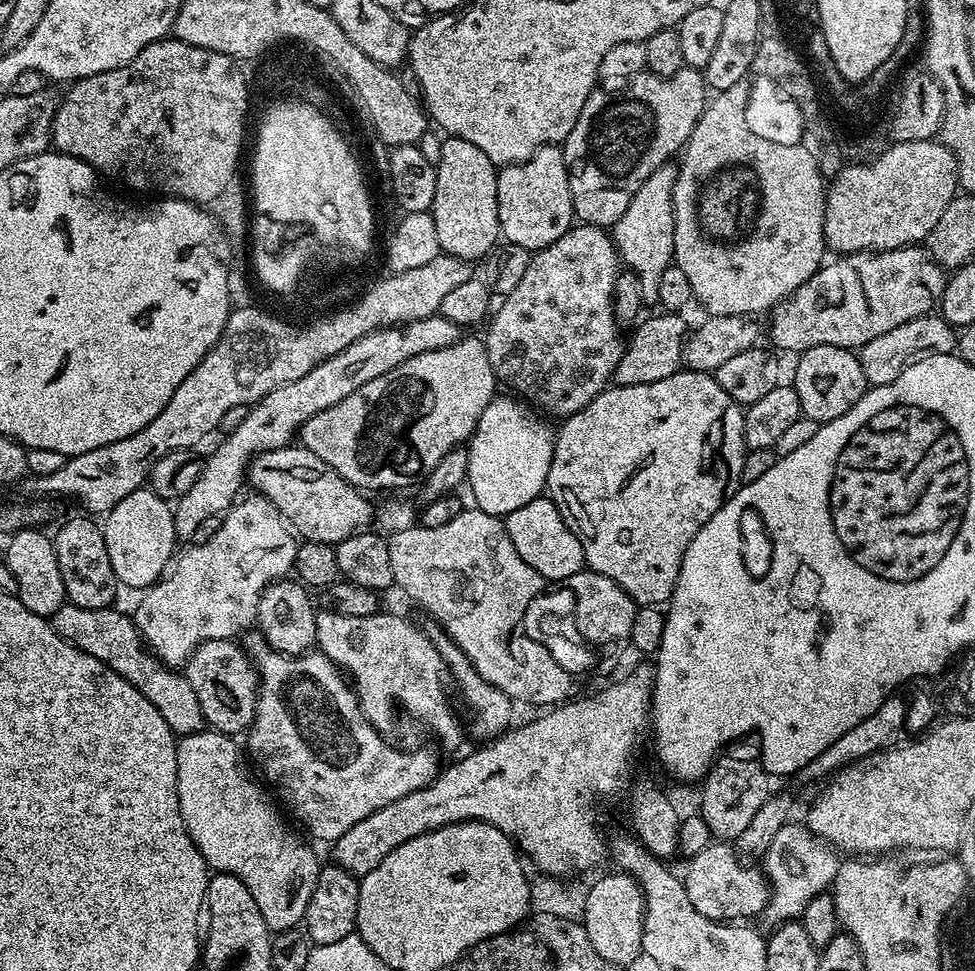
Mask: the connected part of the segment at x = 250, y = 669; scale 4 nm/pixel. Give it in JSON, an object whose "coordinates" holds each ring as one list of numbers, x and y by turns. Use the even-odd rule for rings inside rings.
{"coordinates":[[231,639,204,640,196,645,182,669,202,706,205,725,225,734,243,733,256,716,258,673,243,647,232,645]]}

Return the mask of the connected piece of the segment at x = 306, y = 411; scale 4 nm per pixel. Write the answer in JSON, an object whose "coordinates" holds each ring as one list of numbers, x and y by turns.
{"coordinates":[[439,314,428,316,425,320,412,320,403,327,378,328,346,346,346,350,323,360,317,368,310,370,310,374,286,386,278,386,263,396,260,403,249,407,242,426,227,433,223,437,225,440,209,454,208,461,203,461,194,486,190,486,190,490,186,490,186,494,175,501,173,524,177,537,191,537,194,529,205,518,220,516,237,503,241,495,240,487,245,487,248,466,254,456,289,447,297,439,301,426,314,418,314,414,342,402,342,398,350,398,354,390,366,386,366,382,374,382,374,378,406,362,406,358,450,346,461,335,457,324]]}

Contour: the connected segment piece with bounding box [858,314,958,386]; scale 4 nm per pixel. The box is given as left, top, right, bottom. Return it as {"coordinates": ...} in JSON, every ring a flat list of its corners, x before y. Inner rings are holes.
{"coordinates":[[943,315,919,316,910,322,902,322,902,326,894,326,894,330,886,334,878,334,878,338,861,346,858,350,860,365,869,385,889,384,894,382,894,378,898,378,898,374,905,366,922,359,923,356,955,353,957,335,957,329,953,328]]}

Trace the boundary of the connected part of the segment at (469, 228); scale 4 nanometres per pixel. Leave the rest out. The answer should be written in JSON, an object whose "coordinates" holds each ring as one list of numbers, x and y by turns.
{"coordinates":[[448,136,440,144,440,160,435,161,436,185,431,214,438,234,440,251,446,256,459,256,469,262,483,261,501,239,496,193,497,165,466,142,466,138]]}

